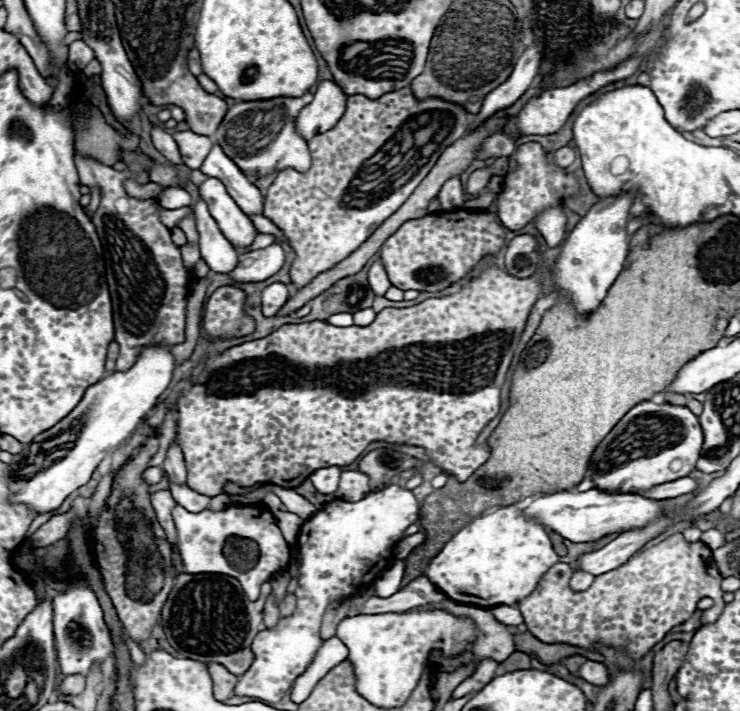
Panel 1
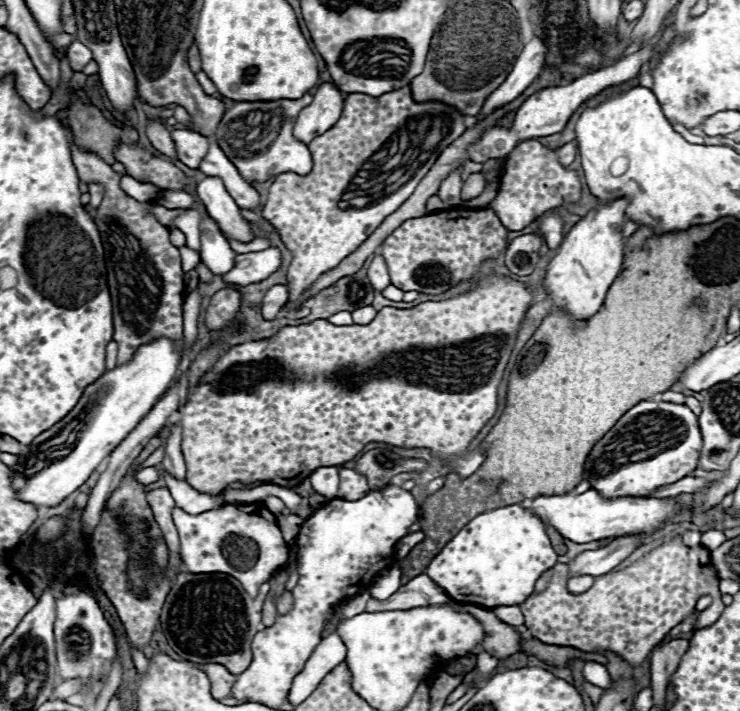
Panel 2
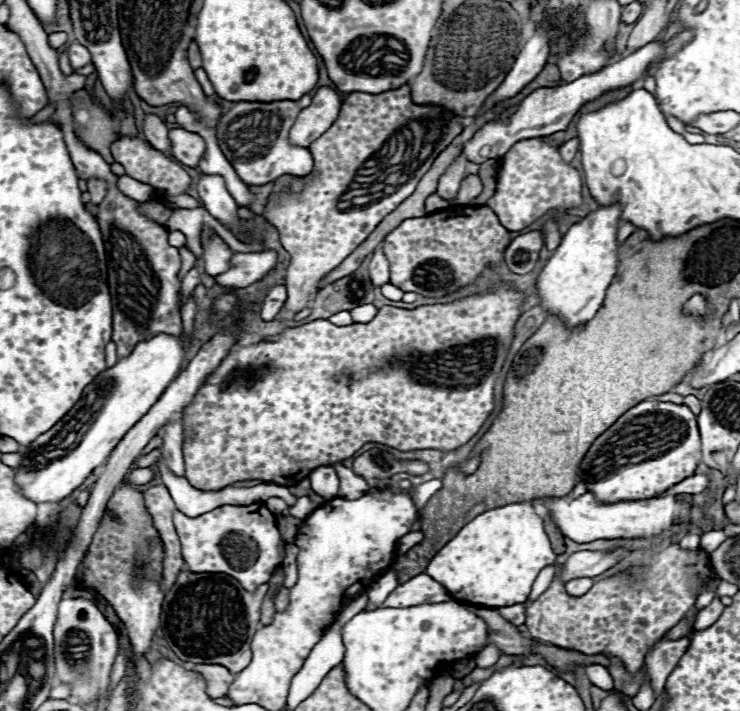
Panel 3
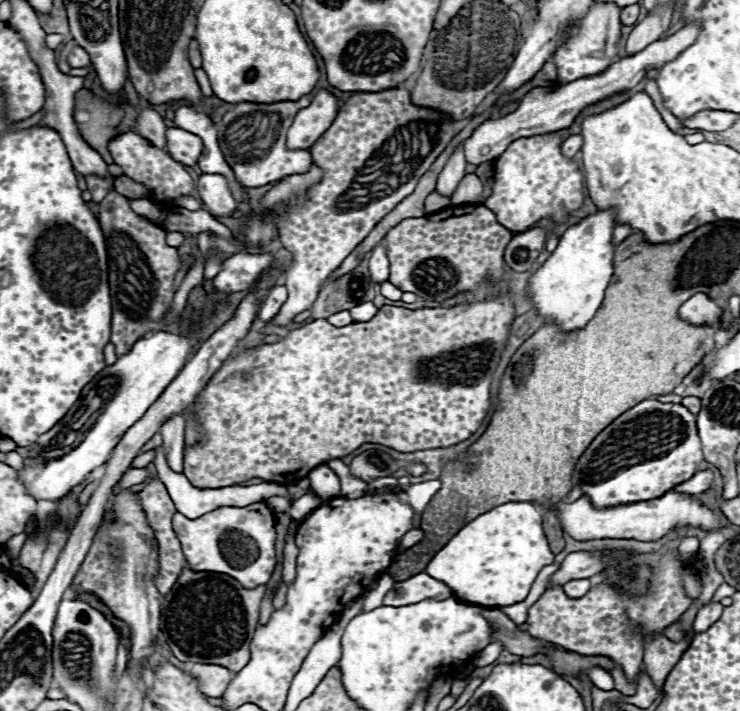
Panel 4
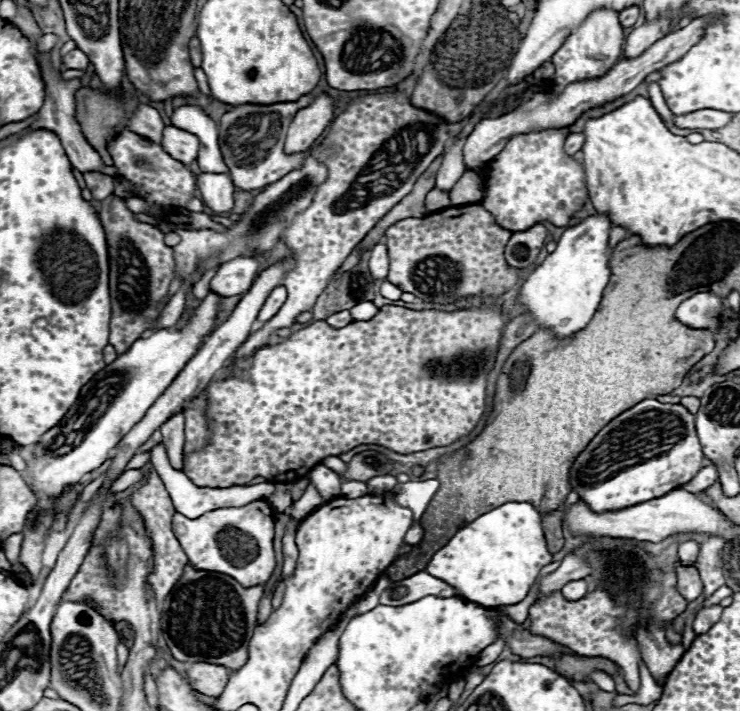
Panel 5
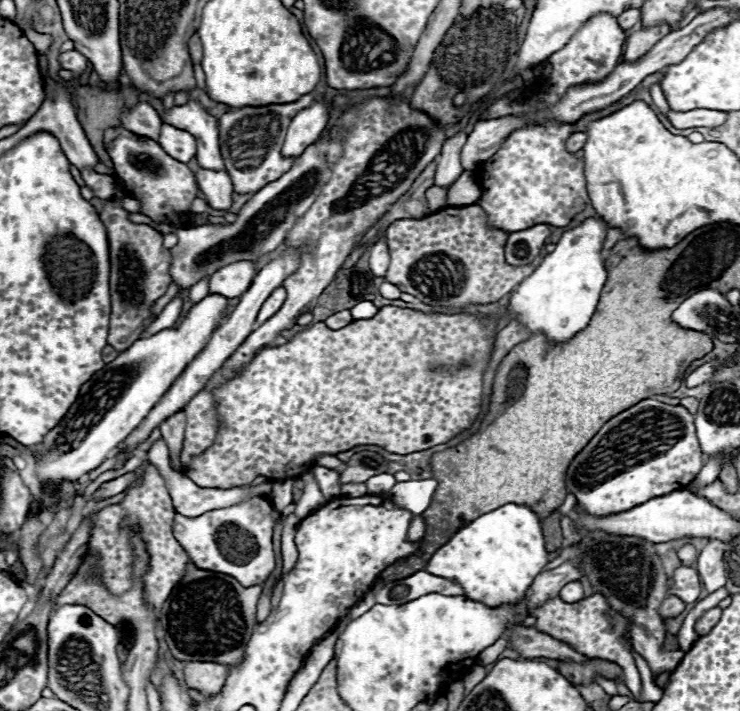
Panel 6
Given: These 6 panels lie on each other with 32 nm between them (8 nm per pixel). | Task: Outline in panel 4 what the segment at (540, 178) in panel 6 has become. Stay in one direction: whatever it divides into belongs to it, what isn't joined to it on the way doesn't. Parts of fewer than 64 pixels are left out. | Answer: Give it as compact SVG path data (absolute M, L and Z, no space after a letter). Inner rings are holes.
M558 132L516 138L504 154L494 162L492 194L484 206L492 210L498 224L512 232L524 232L542 218L564 224L568 216L584 202L584 176L578 164L562 154L562 138Z

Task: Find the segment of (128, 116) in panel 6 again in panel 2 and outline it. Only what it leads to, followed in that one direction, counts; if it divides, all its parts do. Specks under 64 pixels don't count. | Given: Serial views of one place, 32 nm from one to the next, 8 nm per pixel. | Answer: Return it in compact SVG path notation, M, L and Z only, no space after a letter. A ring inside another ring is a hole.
M148 118L146 136L148 136L148 140L152 142L152 146L158 152L168 156L170 160L176 160L176 152L174 152L174 142L170 138L170 130L158 118Z

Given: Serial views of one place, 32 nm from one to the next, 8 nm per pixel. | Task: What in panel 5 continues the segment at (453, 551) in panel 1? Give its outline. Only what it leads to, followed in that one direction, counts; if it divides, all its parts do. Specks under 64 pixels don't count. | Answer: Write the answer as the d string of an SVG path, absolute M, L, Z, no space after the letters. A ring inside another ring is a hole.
M526 502L502 504L502 506L482 514L474 522L466 524L462 530L458 530L450 538L450 542L432 556L432 560L426 566L426 572L456 586L460 590L460 596L464 596L466 600L478 602L482 606L496 608L496 606L518 604L520 600L526 598L526 594L532 588L534 580L538 578L540 570L552 562L552 554L546 548L540 520L542 520L542 516Z

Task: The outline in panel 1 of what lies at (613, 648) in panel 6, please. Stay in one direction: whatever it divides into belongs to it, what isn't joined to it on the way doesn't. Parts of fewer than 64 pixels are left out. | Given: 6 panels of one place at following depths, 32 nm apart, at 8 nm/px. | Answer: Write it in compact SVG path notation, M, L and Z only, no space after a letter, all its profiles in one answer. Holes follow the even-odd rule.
M674 534L674 536L666 538L664 542L648 548L640 556L632 558L628 564L624 564L612 572L596 576L594 584L584 592L570 590L570 586L568 586L570 578L572 578L570 566L558 562L542 576L542 586L536 588L522 602L516 604L522 610L522 616L524 616L528 630L536 638L540 638L542 642L564 642L570 646L580 646L584 650L594 650L596 644L602 644L602 646L622 650L628 658L638 662L674 626L682 624L684 620L688 620L696 612L696 604L700 598L710 596L714 600L714 606L704 612L704 624L716 620L720 610L724 608L722 590L720 590L722 576L720 576L714 560L712 560L712 550L702 542L688 544L682 534Z

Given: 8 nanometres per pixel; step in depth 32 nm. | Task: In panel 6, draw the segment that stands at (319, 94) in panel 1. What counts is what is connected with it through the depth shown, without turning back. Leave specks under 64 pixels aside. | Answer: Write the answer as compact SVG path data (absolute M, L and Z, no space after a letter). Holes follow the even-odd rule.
M314 102L310 108L298 112L288 128L286 140L282 144L284 158L300 156L312 142L320 138L330 120L330 102Z

